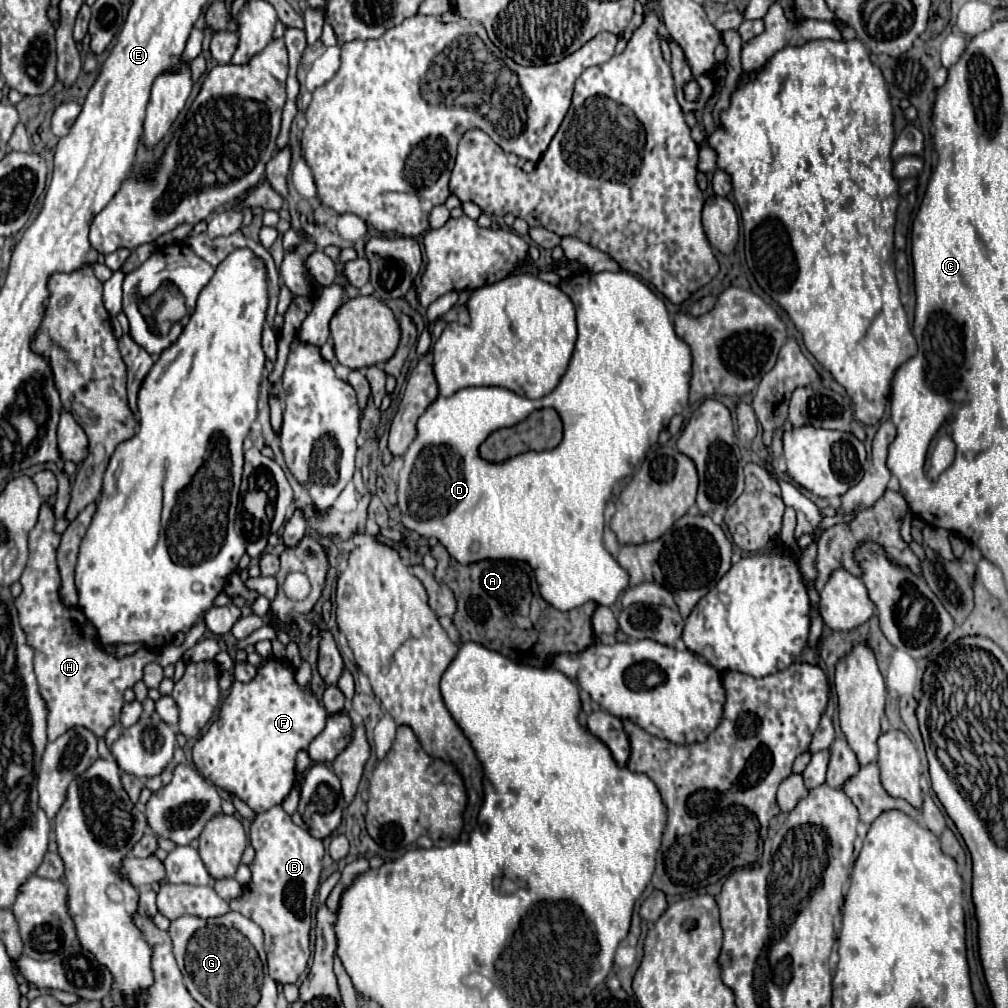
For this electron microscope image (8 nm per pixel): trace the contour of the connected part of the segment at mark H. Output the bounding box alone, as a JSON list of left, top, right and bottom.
[15,503,155,741]

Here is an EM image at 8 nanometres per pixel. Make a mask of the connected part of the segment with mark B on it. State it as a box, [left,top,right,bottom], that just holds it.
[229,805,323,985]

